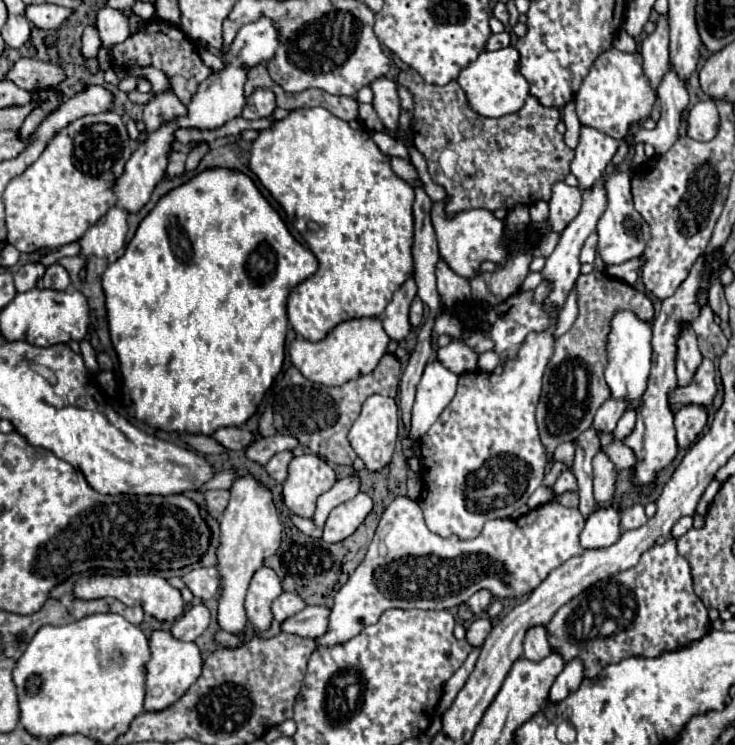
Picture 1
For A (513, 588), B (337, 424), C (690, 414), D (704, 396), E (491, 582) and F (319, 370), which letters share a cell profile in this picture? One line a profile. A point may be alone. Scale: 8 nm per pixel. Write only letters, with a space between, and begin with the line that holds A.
A E
B
C
D
F

